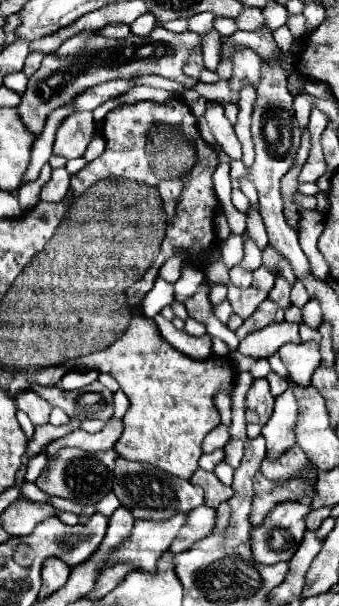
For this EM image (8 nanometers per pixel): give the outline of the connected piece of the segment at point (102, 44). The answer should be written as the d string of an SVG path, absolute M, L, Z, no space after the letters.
M161 26L153 28L149 36L129 36L125 40L115 40L115 38L105 38L101 34L93 34L89 38L87 50L73 58L55 58L53 54L47 54L41 62L41 68L29 78L27 90L21 94L21 102L17 106L17 112L21 116L21 122L25 124L27 130L33 134L39 134L45 126L45 120L51 110L67 104L71 96L103 84L107 80L115 78L133 78L133 76L143 76L143 74L157 74L163 78L173 78L179 80L181 68L187 62L187 58L195 52L201 50L201 36L195 32L169 32Z

